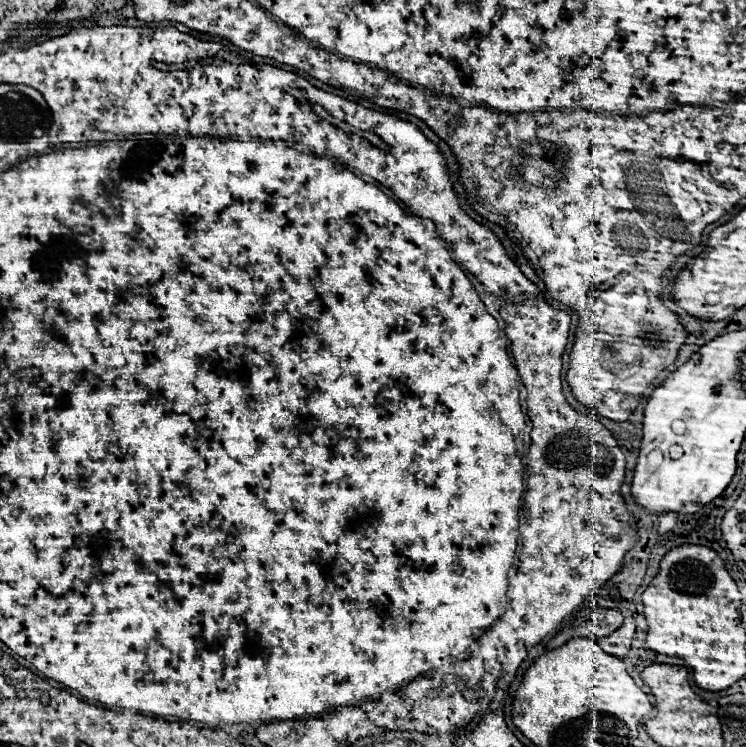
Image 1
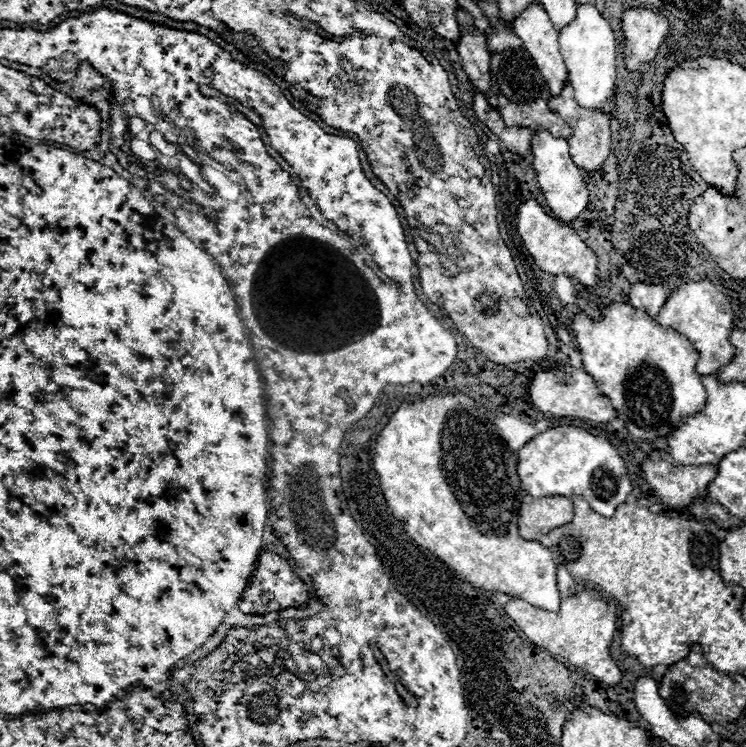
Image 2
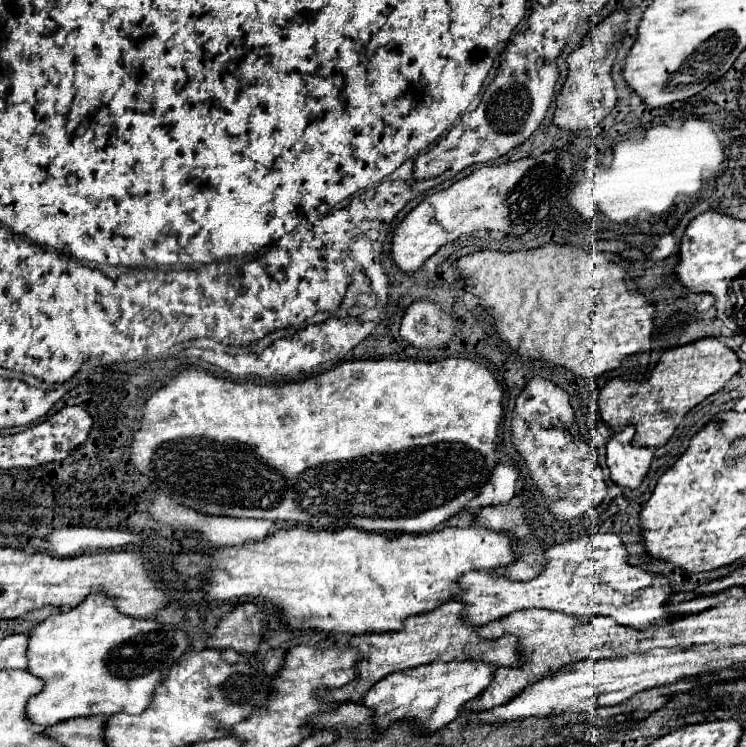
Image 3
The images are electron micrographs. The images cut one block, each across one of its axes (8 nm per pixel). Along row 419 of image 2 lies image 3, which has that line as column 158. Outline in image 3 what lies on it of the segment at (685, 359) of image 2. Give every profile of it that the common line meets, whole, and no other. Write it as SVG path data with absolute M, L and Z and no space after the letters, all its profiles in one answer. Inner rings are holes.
M104 592L90 594L84 602L68 612L58 612L40 622L30 630L28 642L28 668L34 676L46 680L42 694L32 696L26 706L26 714L34 720L36 726L48 728L58 722L76 718L76 716L94 716L94 714L142 714L154 700L154 690L168 674L168 666L174 664L186 646L178 646L178 630L166 628L158 620L138 620L118 612L112 596Z

